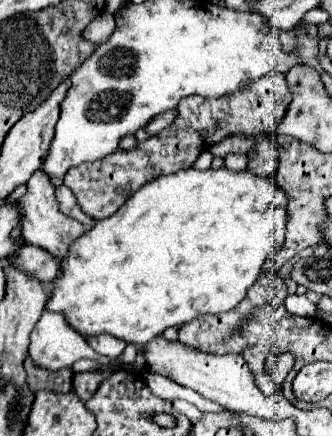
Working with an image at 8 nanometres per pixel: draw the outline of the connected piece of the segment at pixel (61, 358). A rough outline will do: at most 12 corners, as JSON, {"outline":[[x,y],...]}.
{"outline":[[43,312],[29,356],[57,372],[81,358],[109,364],[65,316]]}

